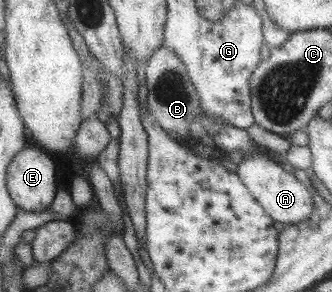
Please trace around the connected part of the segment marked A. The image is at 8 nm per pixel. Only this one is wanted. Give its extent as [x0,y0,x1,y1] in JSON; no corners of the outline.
[238,152,314,225]

